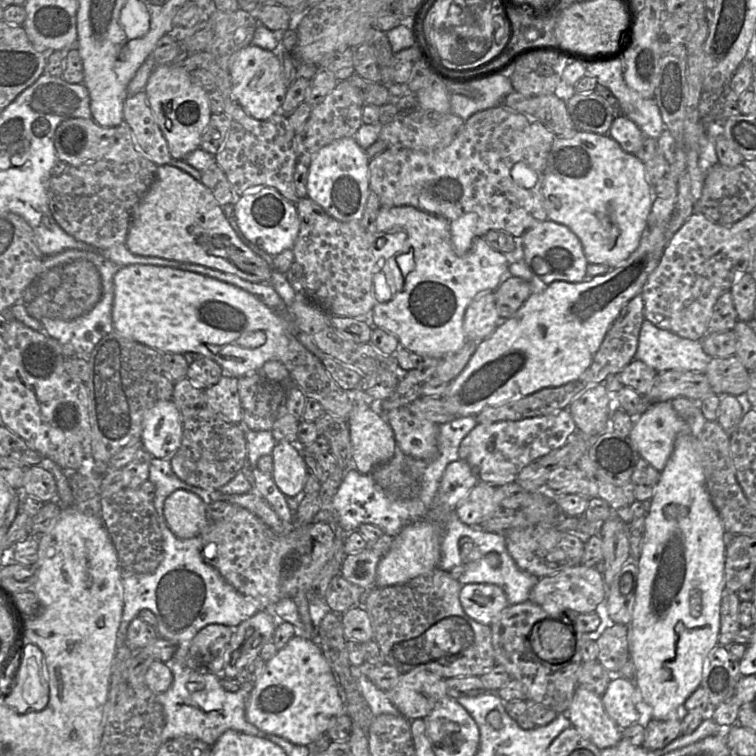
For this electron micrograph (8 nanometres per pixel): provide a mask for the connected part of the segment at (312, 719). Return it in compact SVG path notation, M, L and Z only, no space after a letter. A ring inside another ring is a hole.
M300 635L292 637L276 655L265 662L264 671L246 704L246 719L258 729L280 736L296 745L306 745L309 751L315 753L315 741L327 733L331 724L345 714L344 691L337 684L335 675L320 646L312 639Z

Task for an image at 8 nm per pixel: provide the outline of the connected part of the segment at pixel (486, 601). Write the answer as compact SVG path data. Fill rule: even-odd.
M487 583L462 585L460 601L470 618L489 626L509 606L503 589Z

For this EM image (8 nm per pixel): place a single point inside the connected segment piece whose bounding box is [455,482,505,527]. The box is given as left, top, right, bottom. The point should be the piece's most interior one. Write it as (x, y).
(479, 505)

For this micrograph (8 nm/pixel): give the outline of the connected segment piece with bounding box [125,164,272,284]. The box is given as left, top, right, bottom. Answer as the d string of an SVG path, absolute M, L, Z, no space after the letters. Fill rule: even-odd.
M172 165L158 167L154 183L134 209L125 245L134 255L202 265L235 274L253 283L271 284L272 268L238 238L211 191L200 181Z

